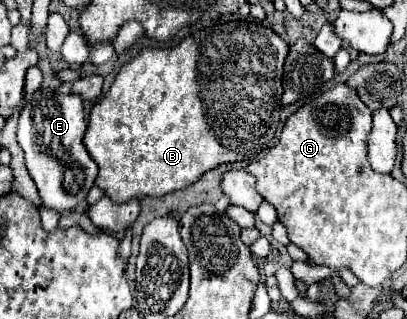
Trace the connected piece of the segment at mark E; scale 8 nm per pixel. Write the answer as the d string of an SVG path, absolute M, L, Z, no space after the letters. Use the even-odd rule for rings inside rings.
M38 89L20 113L16 139L24 151L28 173L38 187L42 207L54 209L60 215L74 211L76 205L86 199L98 173L96 163L82 143L84 133L84 105L82 99L74 95L60 95L52 89Z

